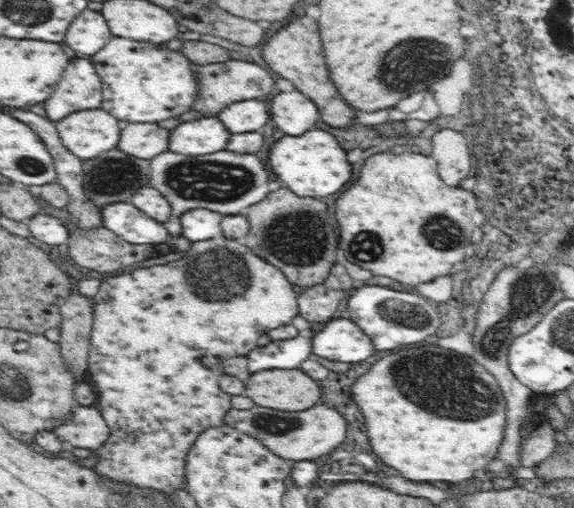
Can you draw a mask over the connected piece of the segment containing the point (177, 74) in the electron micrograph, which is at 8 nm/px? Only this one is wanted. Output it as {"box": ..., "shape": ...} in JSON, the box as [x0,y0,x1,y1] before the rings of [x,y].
{"box":[90,37,199,123],"shape":[[[113,37],[99,52],[90,57],[102,82],[102,108],[124,122],[157,123],[167,118],[181,116],[193,110],[197,100],[199,79],[193,73],[193,63],[180,51],[174,51],[155,43]]]}

